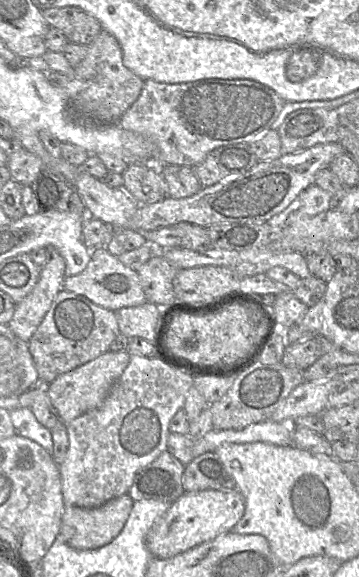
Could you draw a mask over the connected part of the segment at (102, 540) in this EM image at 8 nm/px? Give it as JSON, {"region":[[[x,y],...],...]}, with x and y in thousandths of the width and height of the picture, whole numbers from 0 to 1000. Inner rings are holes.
{"region":[[[348,856],[265,880],[181,877],[164,925],[181,941],[203,951],[273,951],[331,927],[359,896],[370,872],[373,868]]]}

